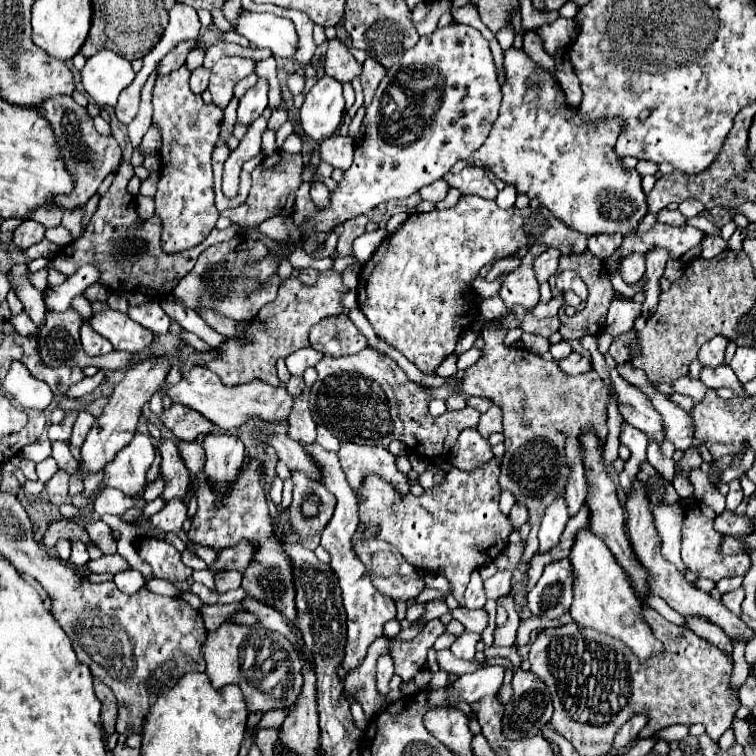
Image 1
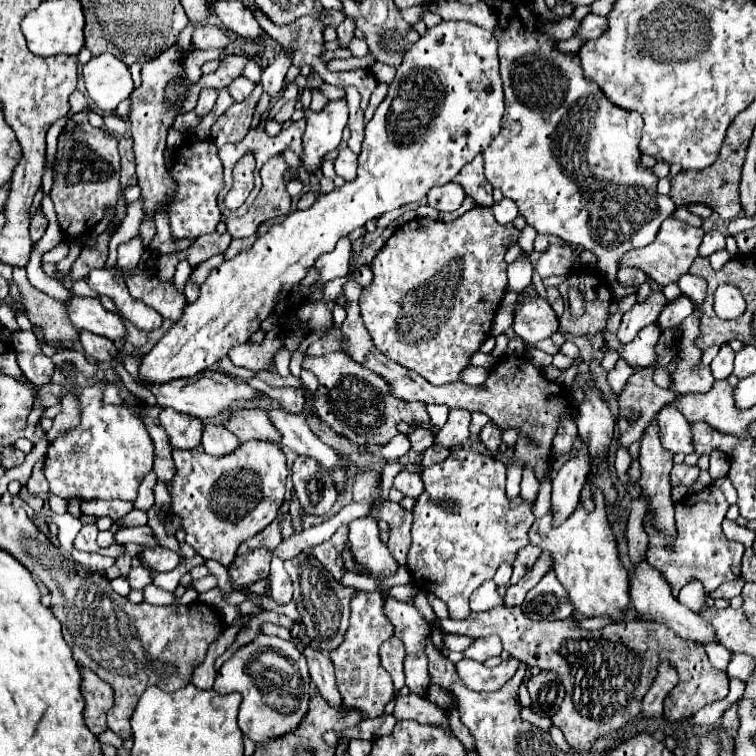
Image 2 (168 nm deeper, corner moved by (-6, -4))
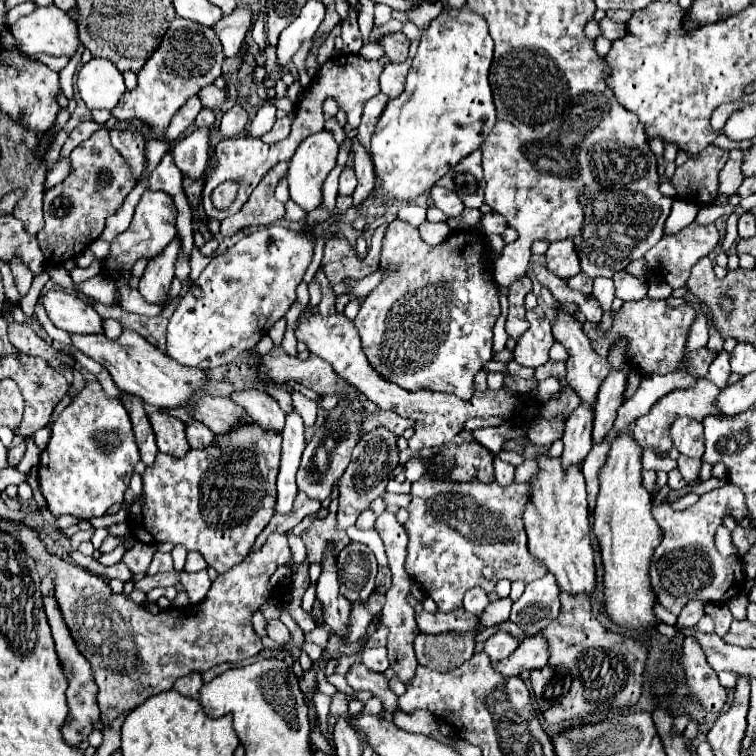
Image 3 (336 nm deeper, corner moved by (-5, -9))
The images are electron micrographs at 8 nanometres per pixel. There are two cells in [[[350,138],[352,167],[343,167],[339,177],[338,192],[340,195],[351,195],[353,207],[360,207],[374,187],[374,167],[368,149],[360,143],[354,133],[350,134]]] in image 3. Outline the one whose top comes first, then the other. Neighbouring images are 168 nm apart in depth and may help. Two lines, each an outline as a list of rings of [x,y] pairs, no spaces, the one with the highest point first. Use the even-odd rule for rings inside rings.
[[[354,133],[350,134],[352,139],[352,169],[355,170],[358,185],[353,194],[353,207],[360,207],[363,201],[371,194],[374,187],[374,167],[371,153],[360,143]]]
[[[350,166],[343,167],[339,177],[338,192],[340,195],[350,196],[353,194],[356,186],[358,185],[355,170]]]

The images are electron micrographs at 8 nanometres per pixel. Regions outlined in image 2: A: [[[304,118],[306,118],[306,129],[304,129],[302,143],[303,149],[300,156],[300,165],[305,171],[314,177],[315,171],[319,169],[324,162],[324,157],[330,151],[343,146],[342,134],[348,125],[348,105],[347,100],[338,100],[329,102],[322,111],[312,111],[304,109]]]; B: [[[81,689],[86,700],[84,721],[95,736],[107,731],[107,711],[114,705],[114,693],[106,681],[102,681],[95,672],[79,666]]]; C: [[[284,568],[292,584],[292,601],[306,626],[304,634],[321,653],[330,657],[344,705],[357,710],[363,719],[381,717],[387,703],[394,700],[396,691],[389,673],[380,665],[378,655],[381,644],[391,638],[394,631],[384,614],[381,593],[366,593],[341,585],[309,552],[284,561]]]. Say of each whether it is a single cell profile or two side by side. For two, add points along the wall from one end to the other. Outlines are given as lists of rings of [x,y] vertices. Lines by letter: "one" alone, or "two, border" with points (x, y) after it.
A: one
B: one
C: two, border (358, 591), (351, 598), (349, 604), (350, 614), (346, 633), (338, 647), (327, 654)

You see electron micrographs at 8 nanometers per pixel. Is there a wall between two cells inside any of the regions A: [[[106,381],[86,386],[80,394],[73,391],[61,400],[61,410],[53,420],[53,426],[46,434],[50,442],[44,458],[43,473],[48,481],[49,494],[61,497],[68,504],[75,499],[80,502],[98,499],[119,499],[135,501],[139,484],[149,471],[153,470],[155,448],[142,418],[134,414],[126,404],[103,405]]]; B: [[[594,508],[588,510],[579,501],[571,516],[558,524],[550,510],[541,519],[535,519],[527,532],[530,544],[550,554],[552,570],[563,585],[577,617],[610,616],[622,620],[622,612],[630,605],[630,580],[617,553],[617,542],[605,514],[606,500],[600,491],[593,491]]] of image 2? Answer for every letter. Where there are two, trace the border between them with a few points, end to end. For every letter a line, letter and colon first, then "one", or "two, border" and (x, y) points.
A: two, border (78, 394), (77, 399), (80, 410), (78, 422), (61, 432), (50, 442)
B: one

